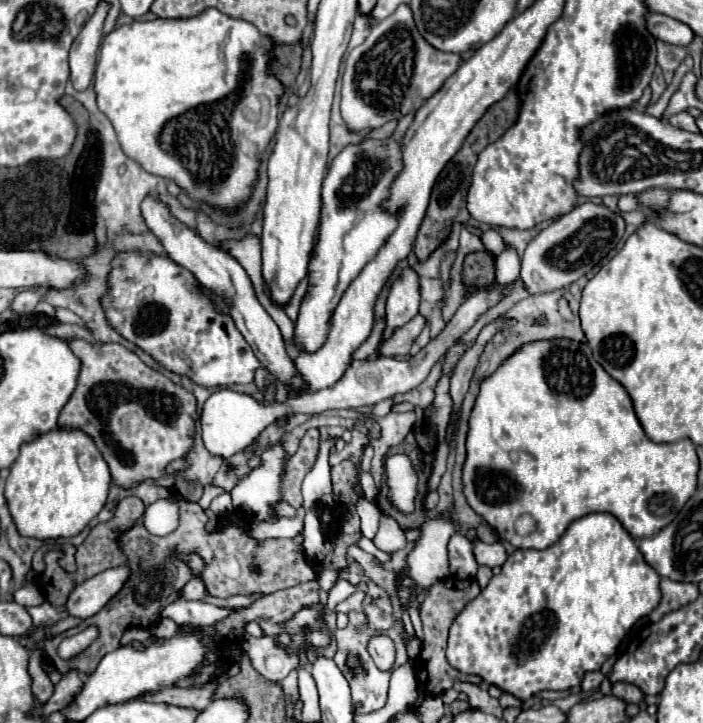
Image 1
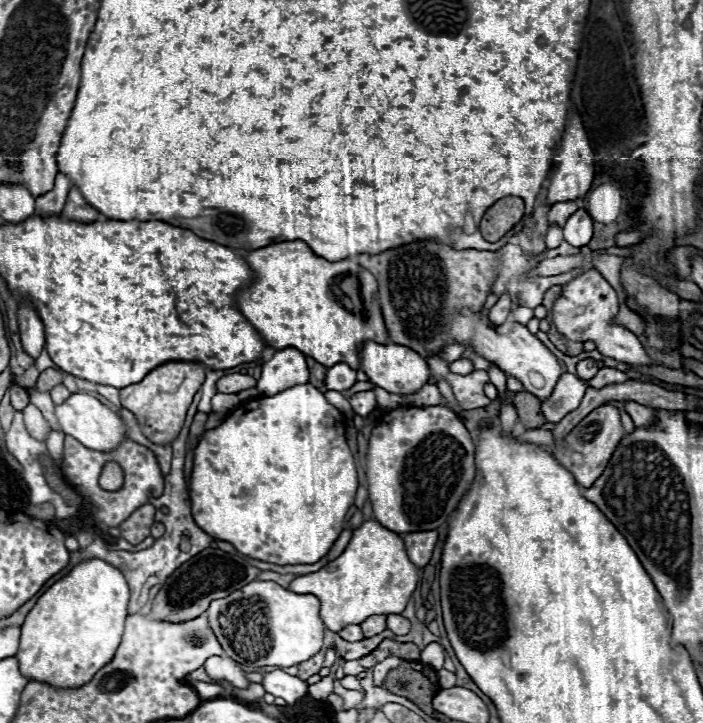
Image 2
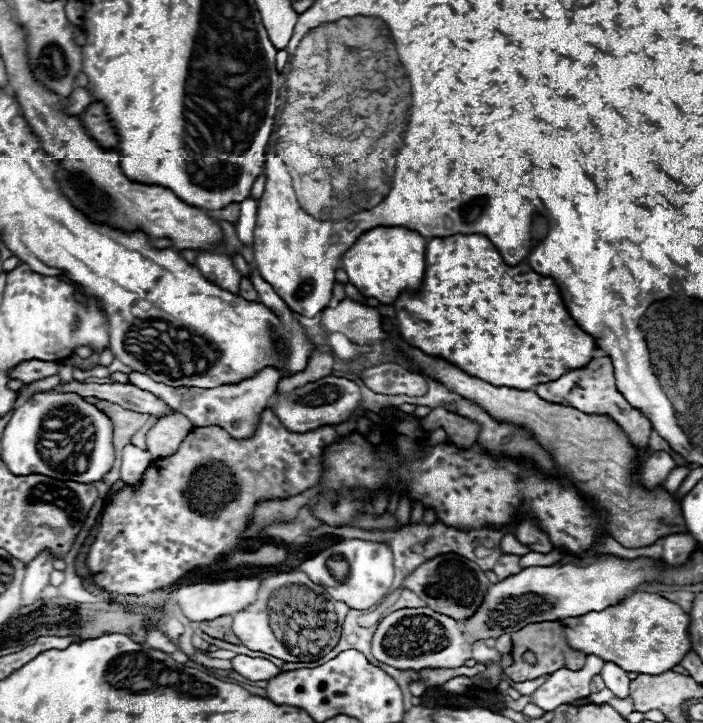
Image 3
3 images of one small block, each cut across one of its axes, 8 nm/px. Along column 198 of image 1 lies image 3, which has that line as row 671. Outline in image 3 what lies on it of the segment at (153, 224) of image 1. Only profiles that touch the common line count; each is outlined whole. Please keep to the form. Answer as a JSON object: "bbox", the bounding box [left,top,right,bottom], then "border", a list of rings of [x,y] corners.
{"bbox":[232,656,282,680],"border":[[[236,656],[232,660],[232,670],[236,670],[238,674],[242,674],[248,680],[268,680],[282,672],[282,668],[278,668],[270,660],[250,658],[250,656]]]}

